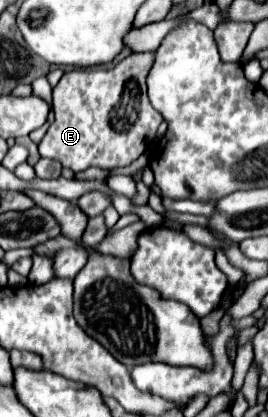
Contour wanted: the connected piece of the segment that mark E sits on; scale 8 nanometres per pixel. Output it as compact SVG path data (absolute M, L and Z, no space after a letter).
M152 52L132 54L116 68L88 68L66 72L52 92L54 122L38 144L40 156L58 160L72 172L98 166L104 170L132 164L154 140L162 122L146 96L146 74Z

